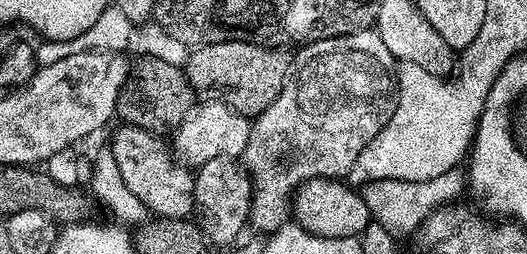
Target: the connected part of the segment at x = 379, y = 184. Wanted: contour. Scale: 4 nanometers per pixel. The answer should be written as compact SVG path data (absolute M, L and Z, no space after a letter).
M451 167L446 173L441 173L430 181L398 181L397 179L369 179L363 184L362 194L366 201L366 209L370 209L372 222L382 225L386 233L397 237L411 237L415 235L416 230L430 218L434 212L441 210L449 205L455 204L456 199L466 191L466 175L460 167Z

